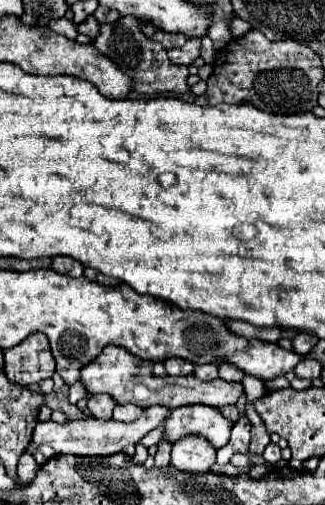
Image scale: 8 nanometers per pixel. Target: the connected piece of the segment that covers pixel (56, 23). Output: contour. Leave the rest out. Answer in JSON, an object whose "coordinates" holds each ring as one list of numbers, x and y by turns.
{"coordinates":[[66,18,50,20,48,26,50,26,50,30,54,30,56,34,62,34,62,36,66,36,66,38,70,38,70,40,74,40,74,38,78,36,78,32,76,32,76,24,70,22,70,20,66,20]]}

